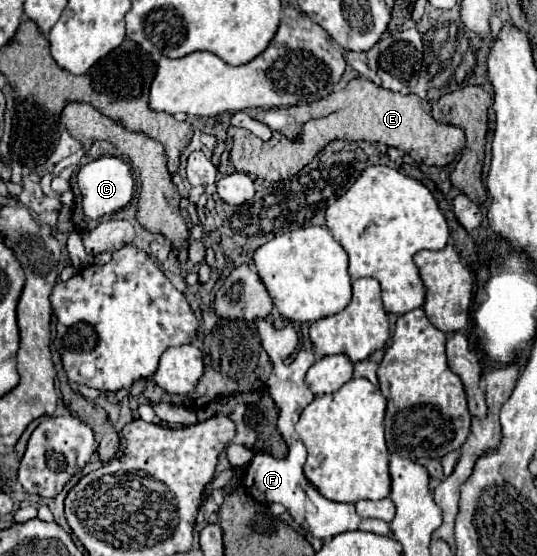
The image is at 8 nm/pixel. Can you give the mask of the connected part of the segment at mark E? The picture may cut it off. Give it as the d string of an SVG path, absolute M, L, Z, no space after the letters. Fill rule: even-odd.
M361 77L349 81L347 95L355 95L355 107L343 107L325 117L309 119L295 139L287 139L279 131L273 131L273 137L269 141L261 141L247 129L229 127L229 137L233 141L229 153L231 167L241 173L257 175L265 181L283 181L297 175L333 139L383 143L409 153L417 163L439 167L455 161L465 147L465 133L455 125L437 123L431 113L423 111L421 99L417 95L387 91Z

